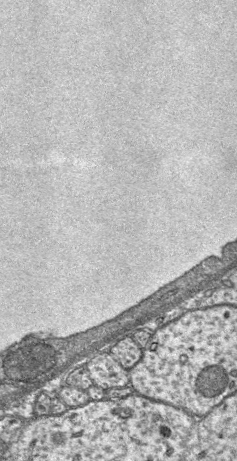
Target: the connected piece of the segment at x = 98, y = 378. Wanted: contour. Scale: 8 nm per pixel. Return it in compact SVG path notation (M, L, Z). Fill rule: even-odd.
M110 352L97 355L85 367L93 383L105 391L129 386L129 370L123 368Z

